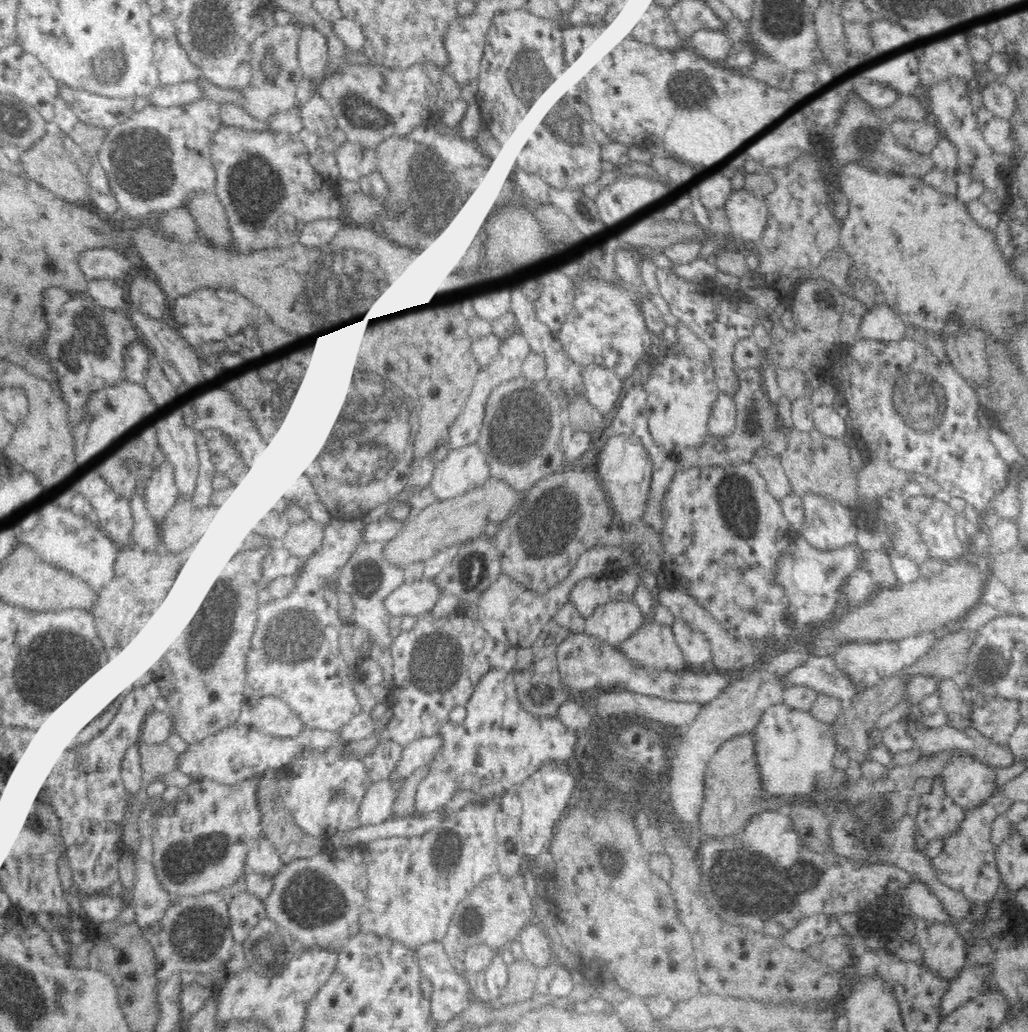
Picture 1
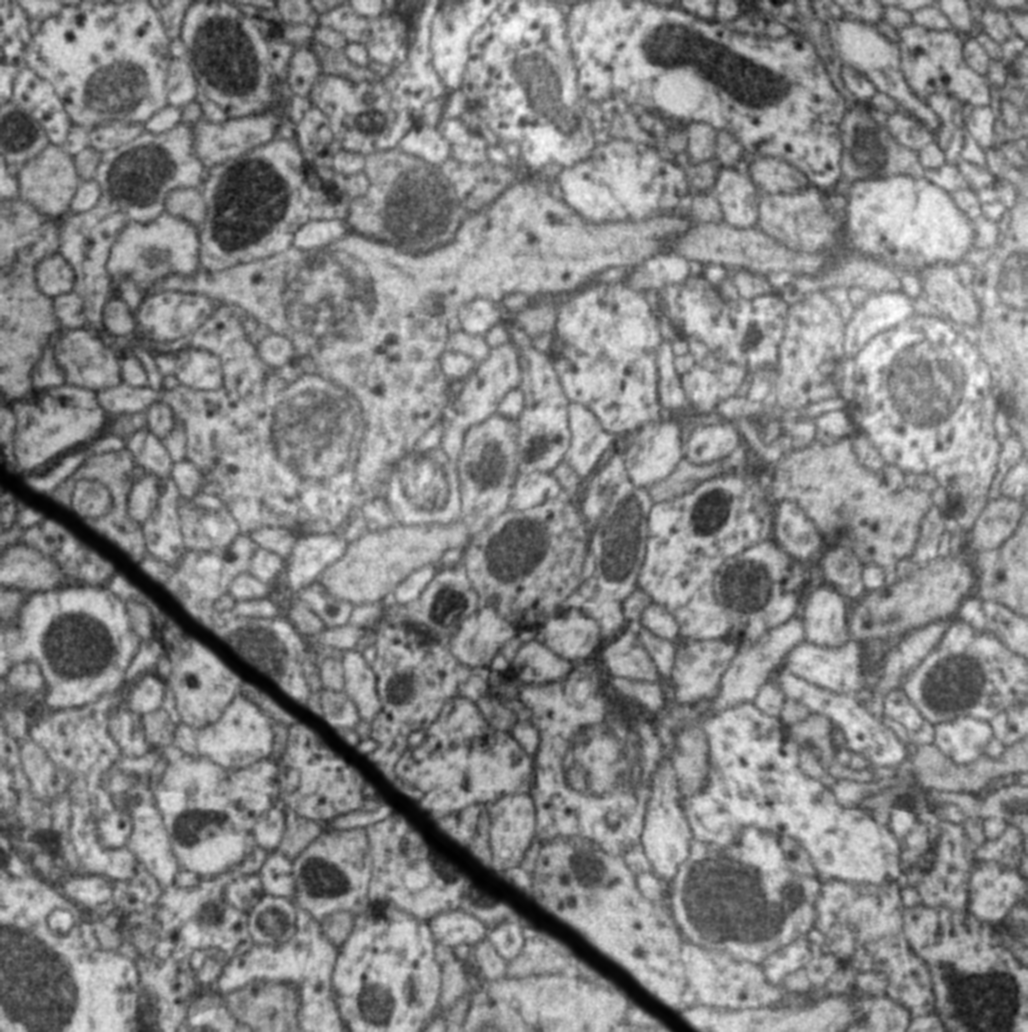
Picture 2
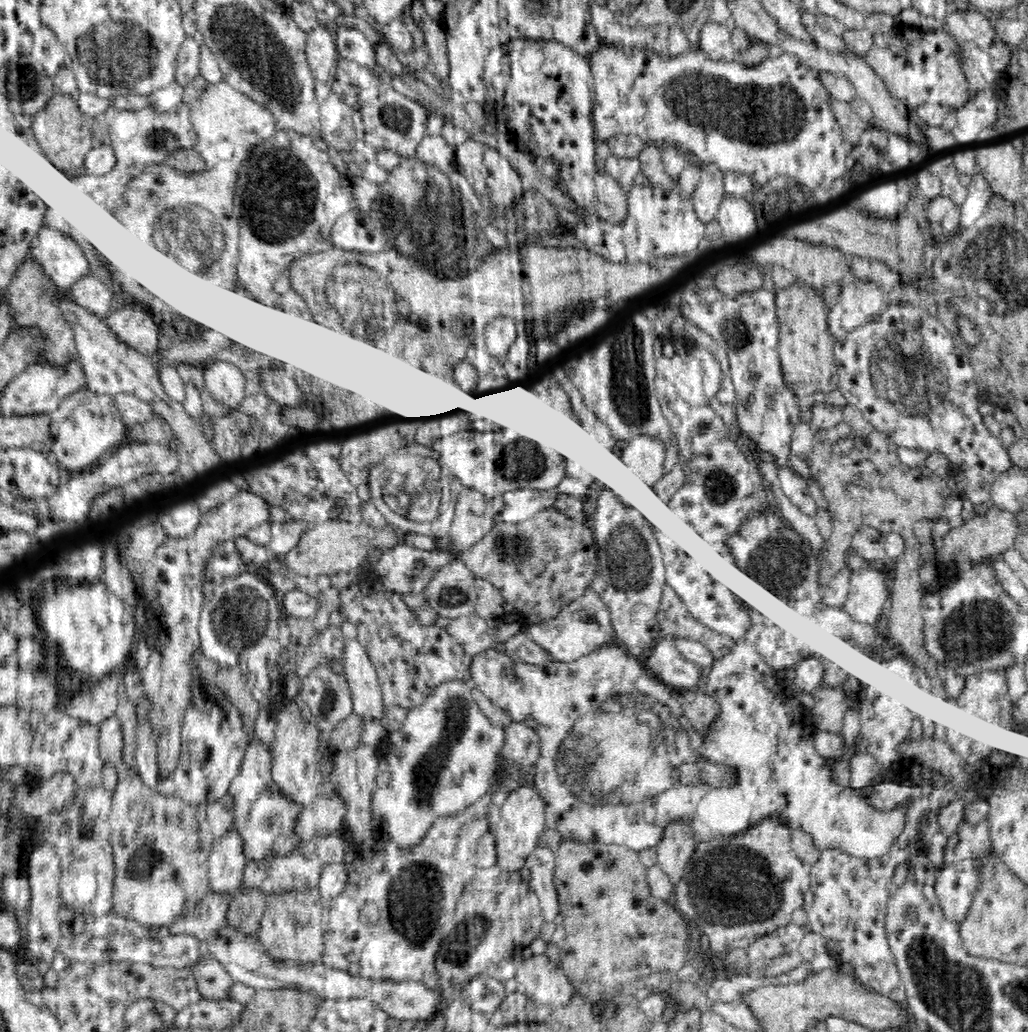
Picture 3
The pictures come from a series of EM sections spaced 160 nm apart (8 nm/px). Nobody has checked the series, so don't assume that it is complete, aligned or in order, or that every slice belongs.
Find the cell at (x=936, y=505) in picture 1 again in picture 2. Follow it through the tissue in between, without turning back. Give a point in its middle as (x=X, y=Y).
(x=931, y=528)

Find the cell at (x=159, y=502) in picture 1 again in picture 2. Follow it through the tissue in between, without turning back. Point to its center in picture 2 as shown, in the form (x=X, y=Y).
(x=142, y=495)

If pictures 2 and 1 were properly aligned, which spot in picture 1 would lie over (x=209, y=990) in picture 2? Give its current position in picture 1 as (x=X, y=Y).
(x=194, y=1013)

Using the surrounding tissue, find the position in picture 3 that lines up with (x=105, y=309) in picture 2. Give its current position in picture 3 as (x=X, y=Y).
(x=132, y=305)

